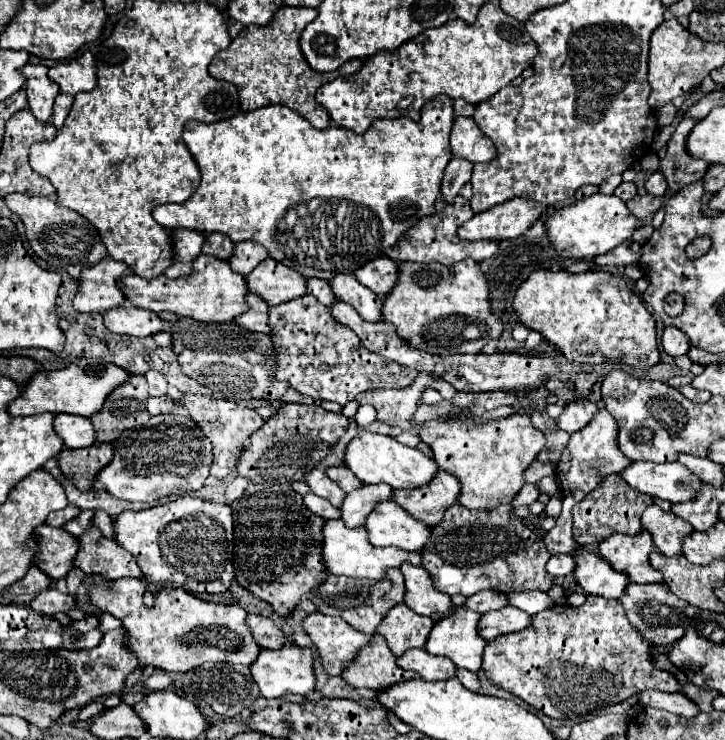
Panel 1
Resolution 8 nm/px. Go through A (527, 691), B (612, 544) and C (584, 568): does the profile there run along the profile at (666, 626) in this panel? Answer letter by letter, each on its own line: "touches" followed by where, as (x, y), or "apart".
A: touches (633, 625)
B: touches (646, 583)
C: touches (625, 590)

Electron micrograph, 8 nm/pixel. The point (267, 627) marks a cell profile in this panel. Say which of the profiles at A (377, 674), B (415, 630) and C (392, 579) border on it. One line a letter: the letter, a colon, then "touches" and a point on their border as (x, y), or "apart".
A: apart
B: apart
C: apart

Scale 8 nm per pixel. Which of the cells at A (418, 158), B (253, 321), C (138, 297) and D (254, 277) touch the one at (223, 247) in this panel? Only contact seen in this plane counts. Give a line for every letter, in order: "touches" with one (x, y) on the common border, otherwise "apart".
A: touches (222, 233)
B: apart
C: touches (215, 256)
D: apart

